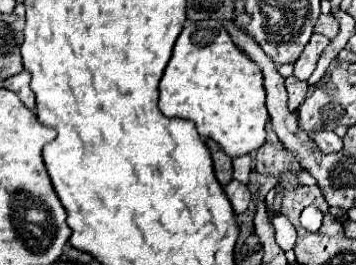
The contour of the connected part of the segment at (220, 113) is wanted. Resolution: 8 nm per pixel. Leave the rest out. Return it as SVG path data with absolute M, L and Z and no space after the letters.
M215 20L185 24L159 84L159 110L169 118L187 118L195 122L197 132L201 136L213 138L223 148L223 152L227 152L229 158L245 156L259 150L267 138L265 124L269 122L269 112L265 106L261 68L251 62L245 52L239 50L239 46L231 40L229 32Z

